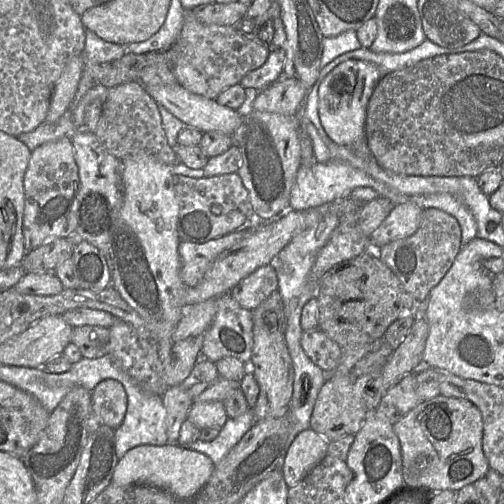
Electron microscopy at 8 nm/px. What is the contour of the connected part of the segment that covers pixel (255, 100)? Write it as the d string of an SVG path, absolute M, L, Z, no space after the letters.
M283 75L261 91L246 91L253 110L287 116L296 115L308 93L299 81Z

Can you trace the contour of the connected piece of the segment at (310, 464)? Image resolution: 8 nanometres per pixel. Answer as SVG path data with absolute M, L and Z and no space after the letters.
M312 429L300 432L283 460L283 477L289 488L296 486L327 455L328 441Z

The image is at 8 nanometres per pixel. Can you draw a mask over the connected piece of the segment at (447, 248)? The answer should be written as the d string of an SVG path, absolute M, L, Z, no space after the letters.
M424 208L414 234L385 244L374 252L391 270L406 292L419 303L426 301L431 289L448 272L462 247L461 229L457 220L440 209Z

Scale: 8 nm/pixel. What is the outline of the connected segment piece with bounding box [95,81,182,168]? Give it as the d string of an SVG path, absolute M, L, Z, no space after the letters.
M140 81L125 82L109 89L95 135L118 159L145 153L171 168L182 163L167 141L158 103Z

